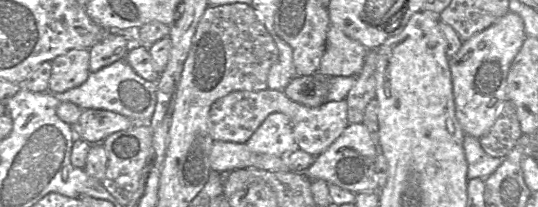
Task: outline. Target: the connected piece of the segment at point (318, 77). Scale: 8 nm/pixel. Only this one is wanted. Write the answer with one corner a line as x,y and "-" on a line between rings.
319,72
309,76
296,76
283,89
283,93
293,102
319,107
326,102
328,78

